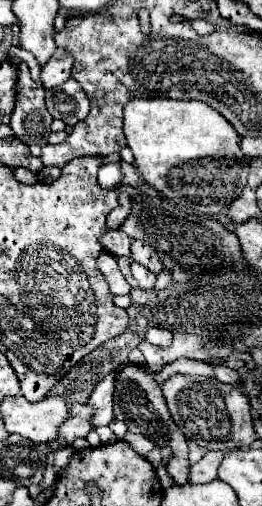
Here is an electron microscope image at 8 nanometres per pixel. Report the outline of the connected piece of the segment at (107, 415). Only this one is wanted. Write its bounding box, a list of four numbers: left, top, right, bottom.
[89,372,115,428]

